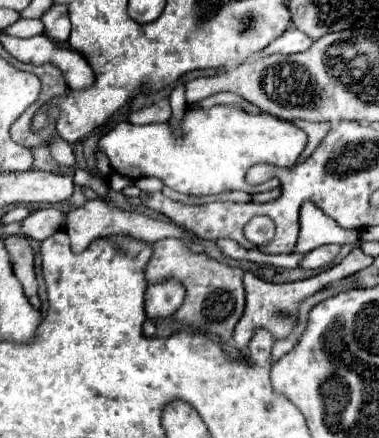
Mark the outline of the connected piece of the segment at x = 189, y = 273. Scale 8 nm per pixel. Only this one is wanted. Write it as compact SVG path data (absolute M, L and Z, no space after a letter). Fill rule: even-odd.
M164 238L154 242L154 252L146 266L146 280L160 282L166 278L176 278L186 288L186 298L180 310L174 314L176 320L186 324L202 326L202 332L216 334L222 340L228 340L232 336L232 330L236 322L240 320L244 312L244 286L242 286L242 268L226 266L218 260L206 258L206 254L190 252L178 238Z

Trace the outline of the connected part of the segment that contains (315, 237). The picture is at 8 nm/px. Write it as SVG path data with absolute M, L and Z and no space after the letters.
M304 202L300 208L300 236L296 252L310 252L324 244L354 244L360 238L358 230L340 228L330 216L326 216L312 202Z

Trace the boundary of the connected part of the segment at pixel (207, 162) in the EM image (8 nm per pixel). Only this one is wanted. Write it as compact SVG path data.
M218 104L208 110L188 108L180 122L182 134L176 136L168 122L134 126L130 122L116 124L98 142L98 148L108 156L114 172L130 178L160 178L164 186L182 194L206 196L228 190L242 190L248 194L268 192L280 186L278 178L264 184L250 186L246 172L254 164L270 164L276 168L290 168L306 146L306 132L292 122L282 122L270 114L250 114L234 104Z

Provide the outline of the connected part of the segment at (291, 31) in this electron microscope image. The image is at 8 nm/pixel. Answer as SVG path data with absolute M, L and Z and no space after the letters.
M288 28L284 36L274 40L264 50L264 54L298 54L298 52L306 52L310 46L312 46L310 36L298 32L296 28Z

